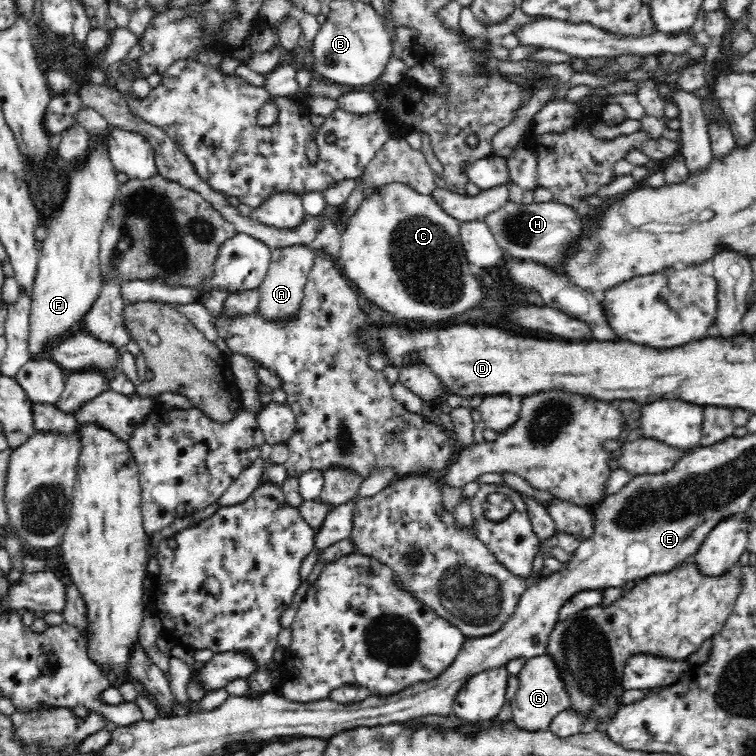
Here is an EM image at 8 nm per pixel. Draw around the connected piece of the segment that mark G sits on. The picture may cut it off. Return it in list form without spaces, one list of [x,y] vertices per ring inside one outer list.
[[[548,654],[529,658],[517,676],[519,687],[510,701],[512,724],[522,731],[548,731],[553,718],[570,709],[570,699],[567,698],[566,689],[562,686],[562,679],[558,678],[554,660],[550,659]]]

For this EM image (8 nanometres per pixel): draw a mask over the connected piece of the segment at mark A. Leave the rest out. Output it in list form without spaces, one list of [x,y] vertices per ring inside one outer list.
[[[296,245],[281,249],[273,249],[271,263],[259,288],[258,314],[266,324],[285,325],[293,323],[302,310],[305,284],[312,270],[317,252],[309,245]]]

